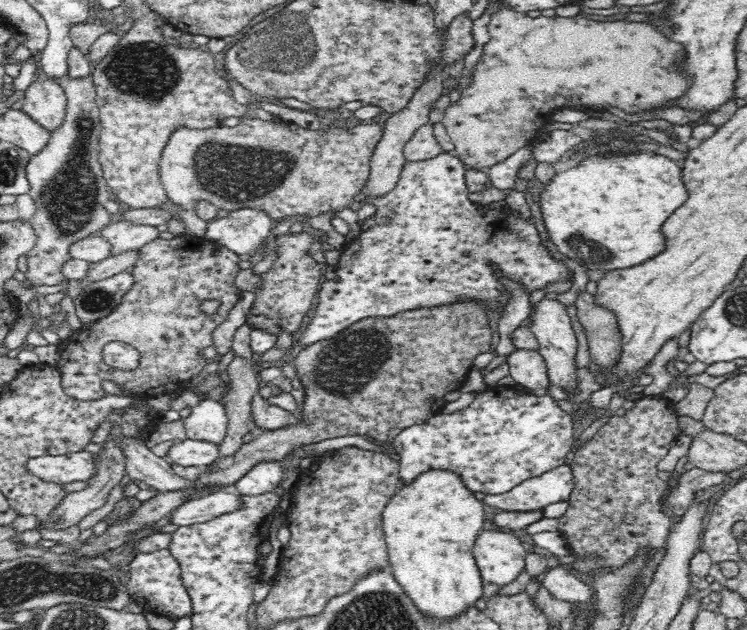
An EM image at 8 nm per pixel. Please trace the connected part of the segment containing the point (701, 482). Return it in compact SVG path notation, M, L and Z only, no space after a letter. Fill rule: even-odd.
M692 468L680 474L674 487L668 490L664 502L668 502L670 510L675 517L682 517L686 509L695 501L695 493L698 490L708 489L710 486L724 482L727 472L705 471L699 468Z

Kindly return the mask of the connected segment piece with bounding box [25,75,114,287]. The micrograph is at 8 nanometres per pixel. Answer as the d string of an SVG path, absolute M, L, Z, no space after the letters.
M92 77L70 78L70 82L64 84L67 97L64 120L51 132L48 144L38 154L31 155L26 166L26 179L30 185L28 193L37 208L29 220L37 239L25 254L25 277L32 287L58 286L68 282L62 273L62 266L71 259L68 248L82 238L98 234L114 221L112 214L104 209L104 203L113 196L99 161L101 120Z

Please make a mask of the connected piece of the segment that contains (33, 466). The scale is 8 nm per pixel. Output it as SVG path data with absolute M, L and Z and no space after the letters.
M88 451L66 453L60 456L39 456L26 462L28 473L58 487L68 482L88 480L96 471L96 457Z

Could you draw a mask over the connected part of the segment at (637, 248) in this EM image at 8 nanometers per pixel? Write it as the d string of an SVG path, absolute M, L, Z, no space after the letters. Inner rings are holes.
M649 151L582 155L580 162L566 172L554 172L550 184L541 188L539 206L545 228L560 254L576 260L587 270L607 273L646 262L664 250L660 232L666 218L688 198L680 182L681 170L675 160Z

